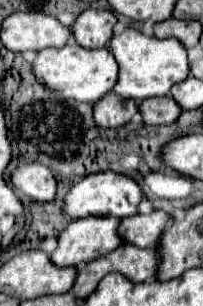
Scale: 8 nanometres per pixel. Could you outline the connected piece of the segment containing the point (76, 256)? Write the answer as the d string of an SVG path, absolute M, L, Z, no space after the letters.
M81 217L71 221L59 235L59 245L51 253L57 267L69 267L93 261L111 249L123 245L117 217Z

